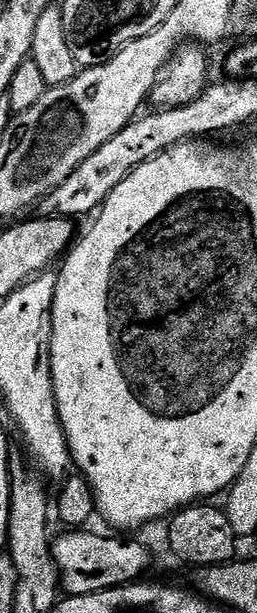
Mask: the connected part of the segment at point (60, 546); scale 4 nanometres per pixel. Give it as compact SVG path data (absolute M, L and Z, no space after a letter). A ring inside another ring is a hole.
M74 528L69 532L53 539L54 559L58 574L62 578L61 589L67 595L75 594L84 596L88 592L100 592L108 588L125 586L127 582L136 582L143 577L142 574L150 566L150 550L142 542L125 542L125 537L114 536L118 538L105 538L102 534L93 534L90 528Z

